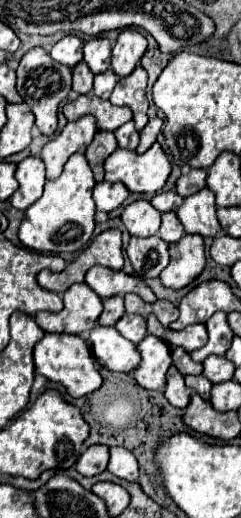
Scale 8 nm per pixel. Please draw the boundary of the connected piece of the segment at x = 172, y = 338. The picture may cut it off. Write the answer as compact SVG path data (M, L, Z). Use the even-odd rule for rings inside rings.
M148 315L148 331L158 339L164 339L168 345L184 347L186 351L200 349L202 345L206 345L206 337L208 337L206 325L188 325L182 331L174 331L170 327L162 327L156 315Z

